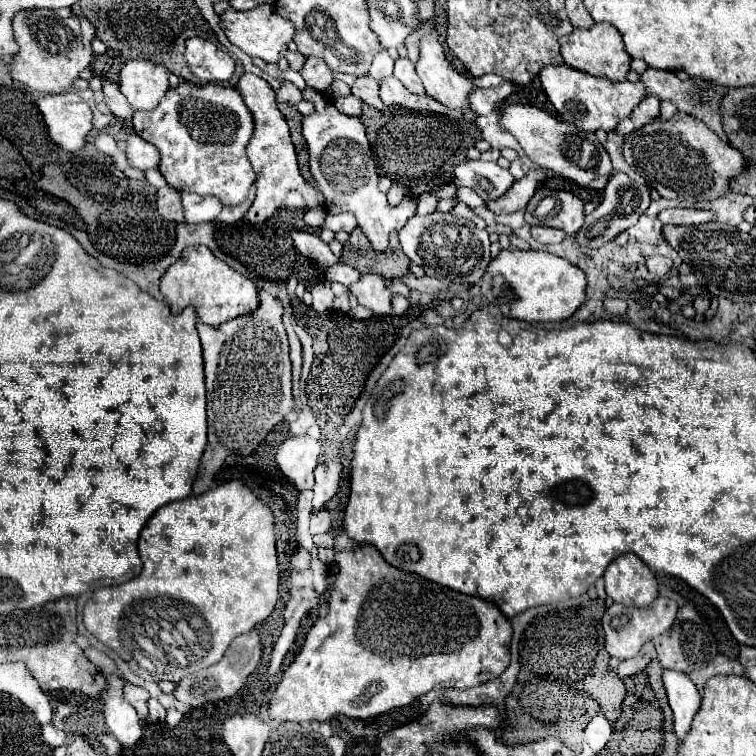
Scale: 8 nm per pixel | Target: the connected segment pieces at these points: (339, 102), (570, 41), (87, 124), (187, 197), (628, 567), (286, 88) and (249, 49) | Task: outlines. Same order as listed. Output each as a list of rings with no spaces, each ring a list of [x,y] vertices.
[[[348,95],[348,97],[338,97],[334,99],[334,105],[340,113],[344,115],[350,115],[350,117],[358,117],[360,115],[360,109],[362,109],[362,101],[354,95]]]
[[[594,23],[590,29],[574,29],[570,35],[562,37],[560,51],[568,67],[590,73],[594,77],[606,77],[612,83],[626,81],[630,71],[630,55],[624,51],[620,33],[608,23]]]
[[[76,91],[40,97],[36,105],[44,117],[48,135],[56,145],[72,153],[86,145],[88,135],[94,129],[92,111]]]
[[[182,193],[182,205],[186,213],[186,223],[214,221],[224,207],[214,197],[200,197],[194,193]]]
[[[634,553],[616,557],[608,565],[604,581],[606,593],[622,605],[648,607],[658,597],[658,581],[654,573]]]
[[[282,81],[282,87],[278,89],[278,99],[290,105],[296,105],[302,99],[302,91],[296,85],[292,85],[290,81]]]
[[[264,3],[250,11],[236,11],[230,7],[220,19],[222,19],[222,27],[230,43],[240,47],[246,55],[260,57],[268,63],[278,63],[288,51],[288,43],[294,37],[294,25],[286,21],[284,17],[280,17],[272,5],[264,5]]]

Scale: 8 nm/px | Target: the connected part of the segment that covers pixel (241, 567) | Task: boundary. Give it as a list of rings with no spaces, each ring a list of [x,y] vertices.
[[[240,480],[228,481],[228,483],[224,483],[216,489],[210,489],[198,497],[190,495],[182,501],[168,503],[166,507],[158,509],[154,513],[154,521],[150,521],[140,533],[140,557],[144,561],[144,569],[138,577],[134,577],[122,585],[102,587],[102,589],[94,591],[92,599],[86,605],[86,611],[84,611],[84,625],[96,639],[100,639],[104,645],[112,647],[130,665],[130,669],[142,679],[150,679],[156,683],[164,681],[164,679],[180,681],[208,665],[220,661],[224,651],[228,649],[230,641],[242,633],[252,631],[256,625],[266,621],[272,615],[272,611],[280,599],[280,593],[278,593],[280,569],[278,569],[278,557],[276,557],[276,547],[274,547],[274,515],[272,515],[270,507],[264,505]]]

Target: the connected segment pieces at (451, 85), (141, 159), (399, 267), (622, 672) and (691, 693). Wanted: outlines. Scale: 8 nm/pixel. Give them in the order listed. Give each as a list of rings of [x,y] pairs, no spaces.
[[[436,31],[422,37],[420,41],[420,61],[416,65],[416,73],[424,83],[428,97],[448,105],[450,109],[462,111],[466,121],[476,121],[478,115],[470,109],[468,95],[474,91],[474,83],[462,77],[444,57],[444,49],[438,41]]]
[[[138,135],[128,137],[128,149],[126,149],[128,161],[132,167],[138,167],[142,171],[146,169],[158,169],[160,165],[160,151],[152,147],[148,141],[140,139]]]
[[[354,229],[348,243],[344,243],[342,251],[342,263],[352,265],[360,273],[378,273],[382,277],[404,277],[408,275],[410,261],[404,257],[404,251],[398,243],[398,233],[390,233],[390,245],[384,253],[376,253],[374,249],[366,247],[366,237],[360,233],[360,229]]]
[[[650,641],[648,645],[644,645],[644,649],[640,649],[640,653],[638,653],[636,657],[622,661],[622,663],[618,665],[616,673],[618,673],[620,677],[630,677],[630,675],[636,675],[636,673],[640,673],[642,669],[646,669],[646,665],[654,659],[654,655],[656,655],[656,653],[654,653],[654,643]]]
[[[664,669],[662,671],[662,681],[668,693],[670,707],[674,711],[674,725],[676,725],[676,735],[678,739],[684,739],[684,735],[690,731],[692,719],[700,709],[702,697],[696,685],[692,683],[688,673],[680,673],[674,669]]]

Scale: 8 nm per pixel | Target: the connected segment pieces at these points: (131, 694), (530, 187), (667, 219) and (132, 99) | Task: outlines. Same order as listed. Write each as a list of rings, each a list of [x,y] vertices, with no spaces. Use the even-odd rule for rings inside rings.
[[[127,682],[124,687],[124,697],[136,709],[140,719],[148,717],[148,699],[150,699],[150,693],[144,687],[136,687],[136,685]]]
[[[540,167],[530,169],[530,173],[526,173],[520,181],[516,181],[516,183],[512,185],[512,189],[510,189],[504,197],[500,197],[500,199],[496,199],[496,201],[488,201],[486,207],[488,207],[490,211],[494,211],[496,215],[522,211],[522,209],[526,209],[528,201],[532,199],[538,183],[542,183],[544,179],[546,179],[546,173],[544,173]]]
[[[666,209],[658,213],[658,219],[662,225],[672,223],[672,225],[700,225],[708,223],[712,219],[712,211],[698,211],[698,209]]]
[[[126,61],[118,85],[134,111],[150,111],[168,89],[168,69],[152,61]]]

